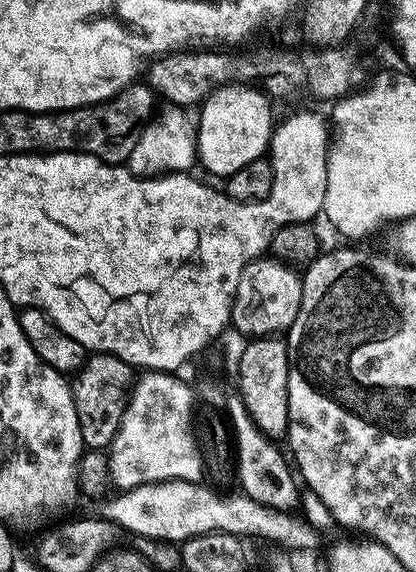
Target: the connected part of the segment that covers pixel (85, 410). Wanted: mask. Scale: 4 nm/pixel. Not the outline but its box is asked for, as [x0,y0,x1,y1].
[72,353,134,449]

